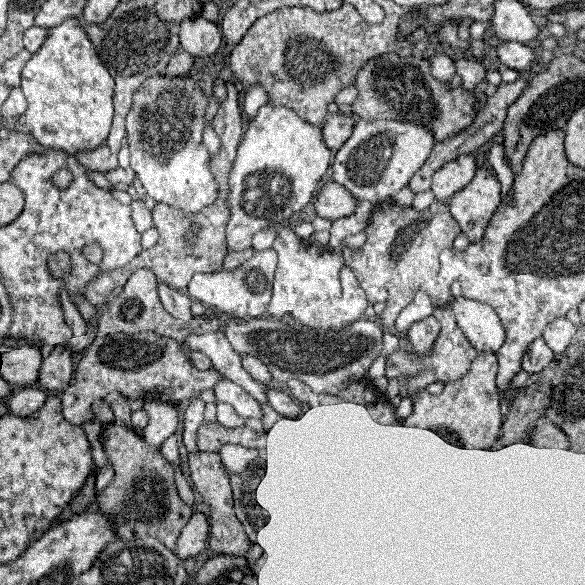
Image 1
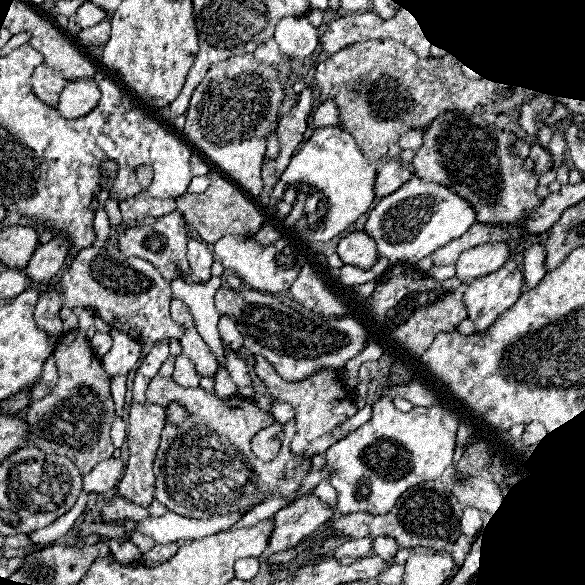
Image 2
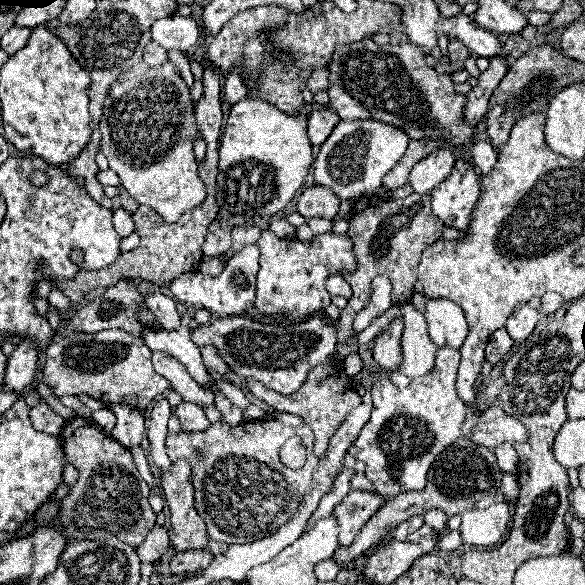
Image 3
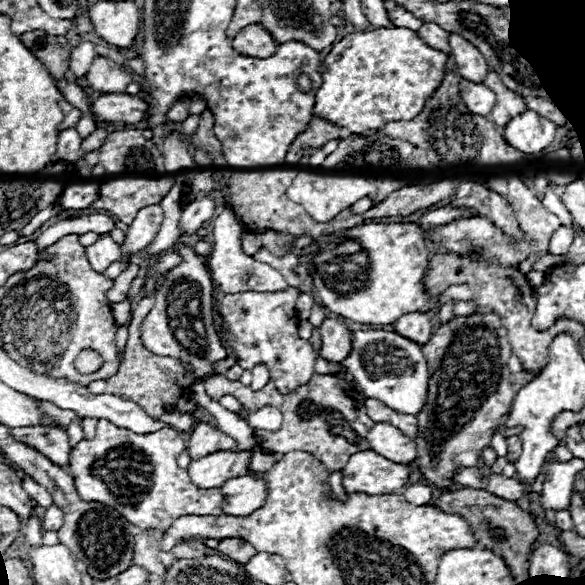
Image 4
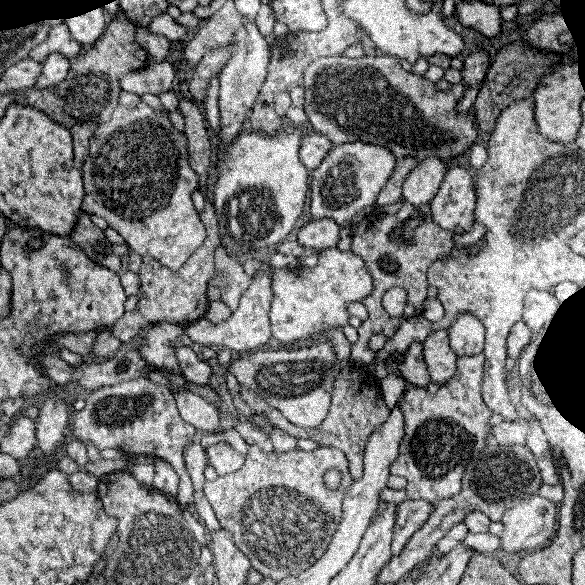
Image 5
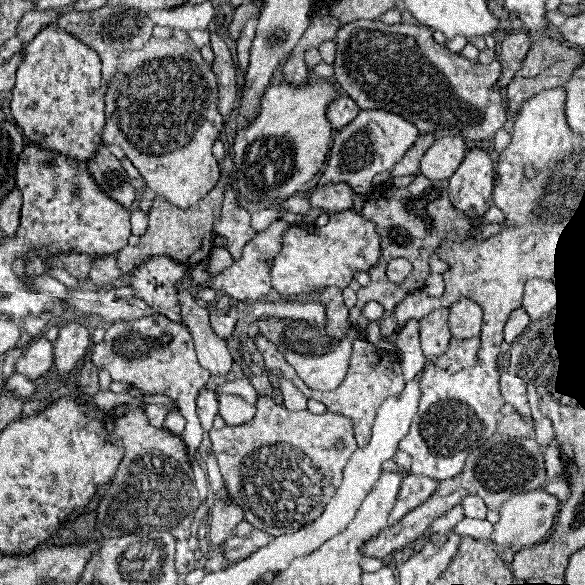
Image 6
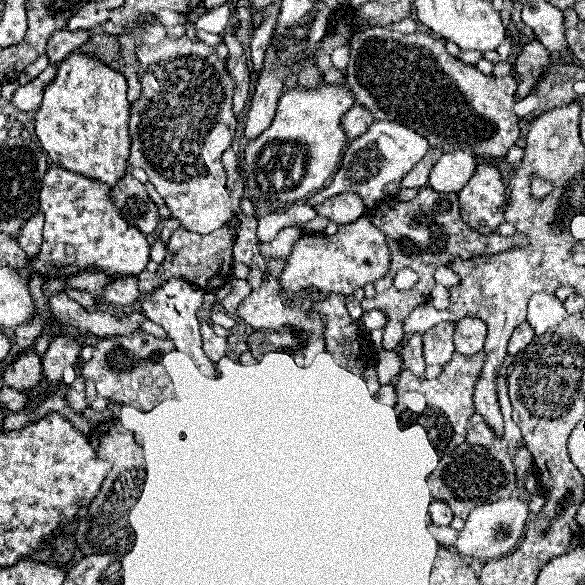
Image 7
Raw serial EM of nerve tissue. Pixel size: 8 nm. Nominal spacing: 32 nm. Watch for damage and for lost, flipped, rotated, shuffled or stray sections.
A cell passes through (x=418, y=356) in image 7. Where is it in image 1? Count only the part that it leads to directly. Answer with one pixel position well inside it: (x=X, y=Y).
(x=423, y=334)

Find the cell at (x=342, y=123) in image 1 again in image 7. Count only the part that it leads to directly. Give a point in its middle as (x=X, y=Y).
(x=356, y=123)

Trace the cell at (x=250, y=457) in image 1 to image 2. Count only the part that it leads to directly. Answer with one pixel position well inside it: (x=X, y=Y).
(x=176, y=414)

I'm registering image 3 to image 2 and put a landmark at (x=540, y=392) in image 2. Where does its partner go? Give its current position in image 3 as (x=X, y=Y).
(x=539, y=264)

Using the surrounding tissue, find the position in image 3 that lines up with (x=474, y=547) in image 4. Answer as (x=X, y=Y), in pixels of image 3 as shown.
(x=547, y=113)

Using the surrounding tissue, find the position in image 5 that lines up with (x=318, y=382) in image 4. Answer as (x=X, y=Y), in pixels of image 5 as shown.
(x=360, y=249)

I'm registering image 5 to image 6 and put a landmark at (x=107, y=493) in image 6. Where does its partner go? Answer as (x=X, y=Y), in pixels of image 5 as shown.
(x=109, y=560)

